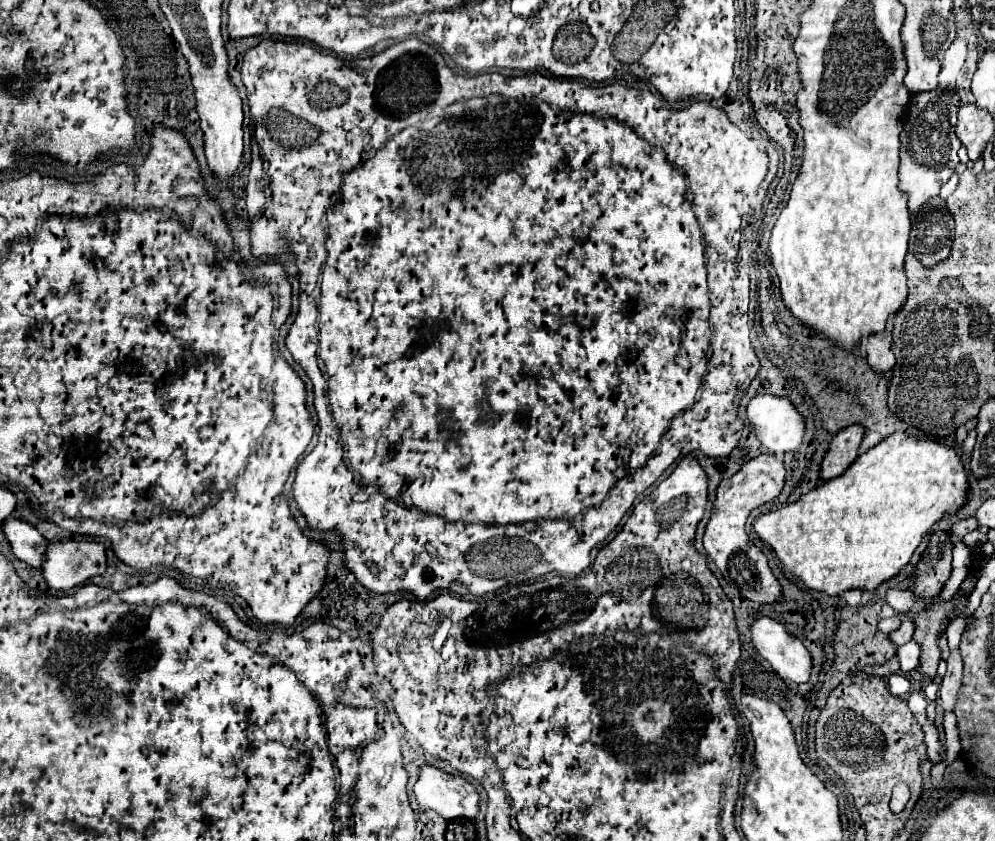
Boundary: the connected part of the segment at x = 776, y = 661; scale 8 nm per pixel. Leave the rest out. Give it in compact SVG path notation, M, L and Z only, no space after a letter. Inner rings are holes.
M756 617L750 625L752 645L772 665L772 669L788 681L806 683L812 669L812 659L804 643L790 635L784 623L770 617Z

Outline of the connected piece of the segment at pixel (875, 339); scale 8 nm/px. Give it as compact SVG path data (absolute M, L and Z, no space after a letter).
M894 317L888 319L886 323L886 329L884 333L876 333L868 339L868 345L866 345L866 361L868 365L872 367L872 371L884 375L884 377L890 377L892 375L892 369L894 369L894 353L890 351L890 345L892 345L892 321Z

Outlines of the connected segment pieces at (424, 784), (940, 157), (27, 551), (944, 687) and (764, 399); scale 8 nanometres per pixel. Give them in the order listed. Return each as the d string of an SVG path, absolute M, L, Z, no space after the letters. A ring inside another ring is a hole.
M424 765L414 785L414 795L424 809L436 811L446 821L476 819L480 795L462 777Z
M932 89L918 93L916 107L910 109L908 119L904 123L904 131L900 133L900 191L908 197L908 211L912 217L920 215L922 207L940 193L940 187L954 175L960 165L958 149L960 141L956 139L956 103L958 95L948 89Z
M8 517L4 521L2 529L6 531L6 539L12 545L12 553L20 561L24 561L32 567L42 567L44 551L48 549L50 541L44 535L40 535L40 531L34 525Z
M958 651L950 653L946 663L948 663L948 671L940 683L940 705L944 711L952 711L956 705L956 699L958 699L960 683L962 683L962 657L960 657L960 653Z
M756 395L746 407L746 417L758 441L776 457L800 447L804 437L804 419L790 399Z

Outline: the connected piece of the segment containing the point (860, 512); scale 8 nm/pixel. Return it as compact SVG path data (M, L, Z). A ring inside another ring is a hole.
M858 425L838 431L820 465L822 485L802 495L798 501L762 515L754 523L756 535L776 551L784 569L800 577L808 589L826 595L840 595L850 589L874 591L882 581L896 575L910 561L914 549L932 523L936 523L946 511L954 513L966 501L968 479L960 455L954 449L932 439L894 433L856 459L856 449L860 447L862 437L864 427Z

